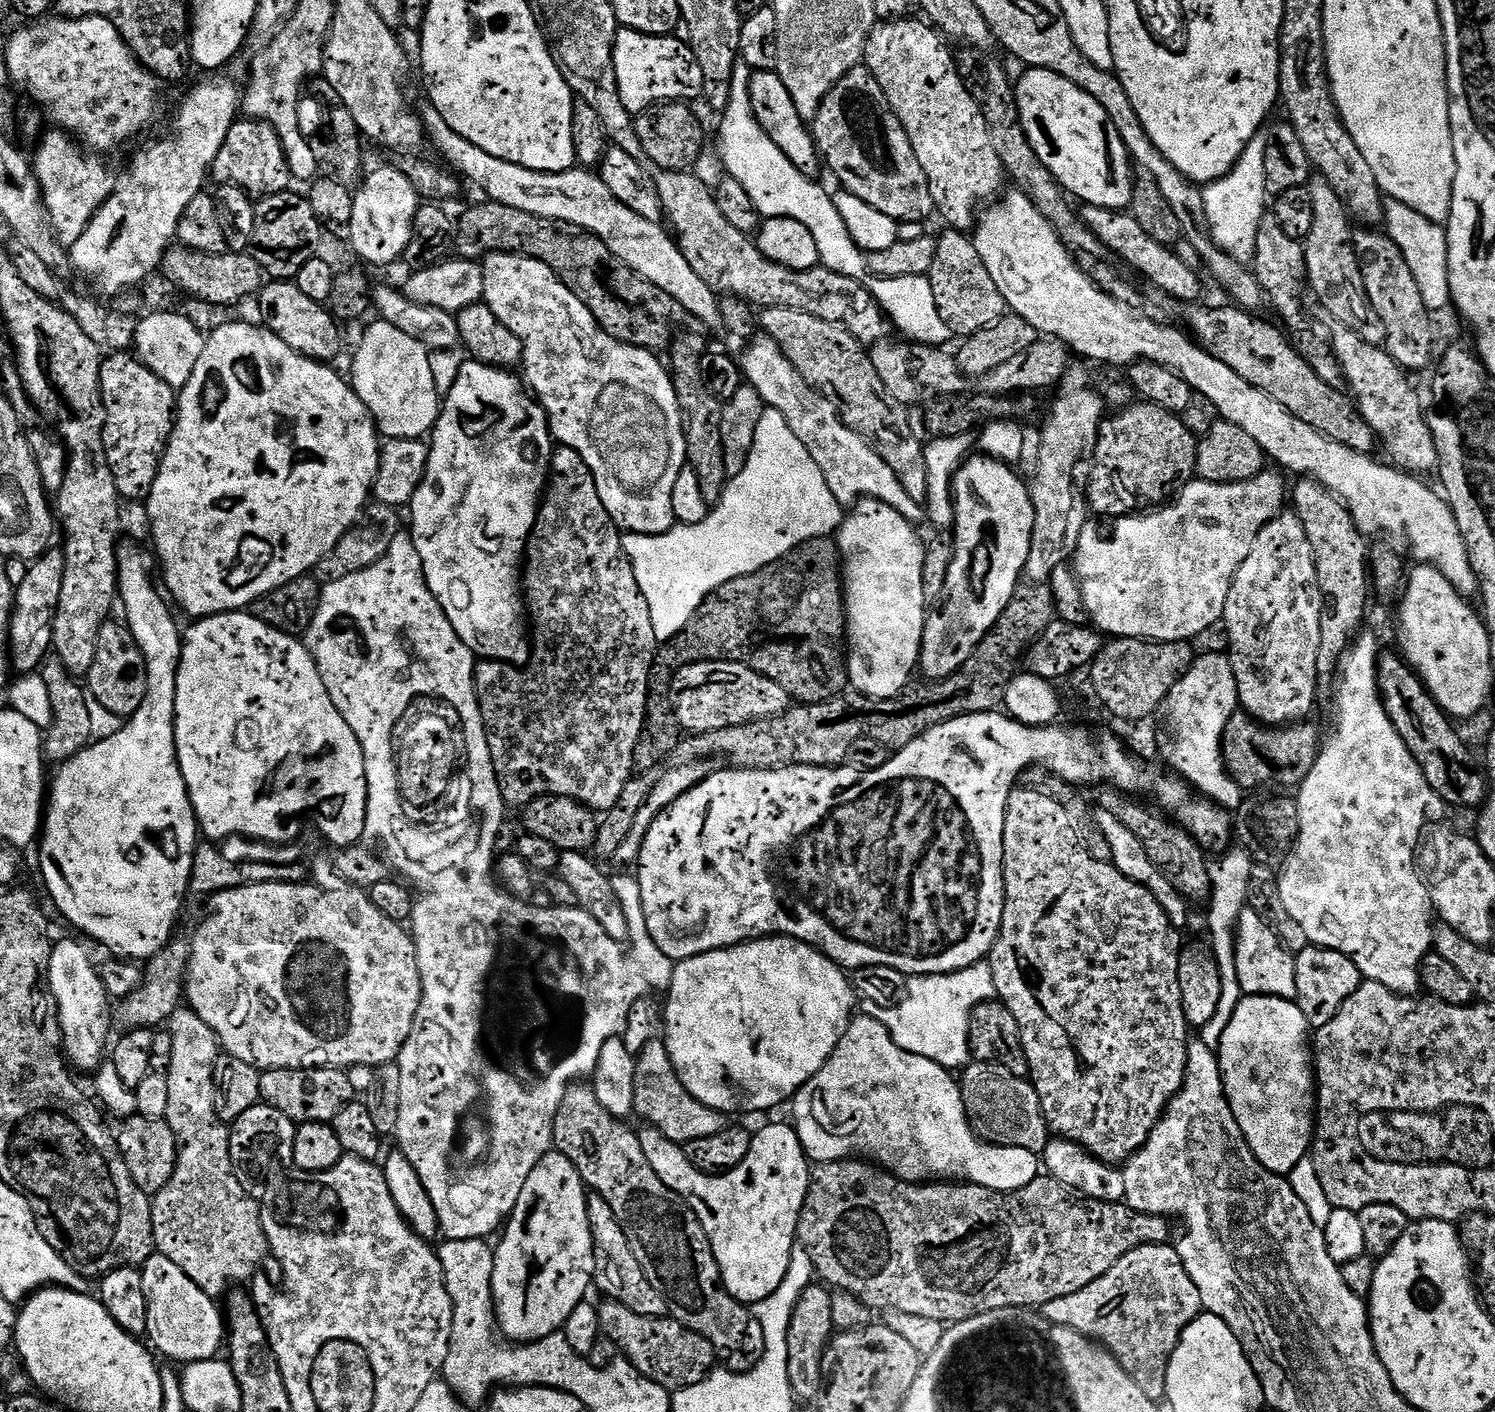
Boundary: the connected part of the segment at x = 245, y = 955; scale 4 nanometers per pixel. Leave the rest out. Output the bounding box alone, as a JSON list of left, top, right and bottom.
[182,880,422,1070]

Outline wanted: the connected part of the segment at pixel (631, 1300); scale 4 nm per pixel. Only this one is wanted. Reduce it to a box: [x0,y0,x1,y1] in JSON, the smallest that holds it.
[588,1191,668,1317]

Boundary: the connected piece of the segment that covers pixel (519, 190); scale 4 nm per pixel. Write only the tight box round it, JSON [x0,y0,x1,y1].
[422,106,721,325]

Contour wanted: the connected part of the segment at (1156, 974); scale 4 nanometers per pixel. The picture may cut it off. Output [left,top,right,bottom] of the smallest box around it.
[990,786,1190,1166]

